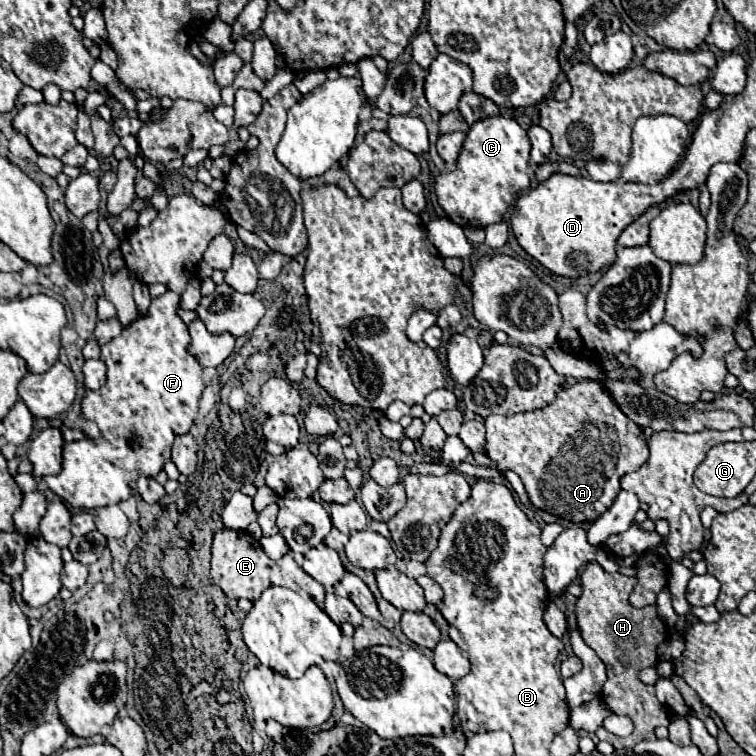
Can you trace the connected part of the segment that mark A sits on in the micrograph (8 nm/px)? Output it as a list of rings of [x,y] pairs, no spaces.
[[[588,379],[572,385],[566,383],[546,407],[512,417],[490,415],[486,419],[486,455],[492,459],[494,469],[510,469],[520,475],[536,509],[544,509],[564,519],[570,517],[574,523],[584,523],[596,521],[612,505],[620,491],[620,473],[624,475],[640,469],[648,461],[648,445],[642,429],[622,413],[616,401],[612,401],[606,381]]]

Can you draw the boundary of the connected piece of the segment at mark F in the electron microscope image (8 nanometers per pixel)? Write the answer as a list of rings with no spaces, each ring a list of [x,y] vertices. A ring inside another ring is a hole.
[[[166,291],[152,299],[148,311],[142,315],[142,321],[160,333],[134,333],[134,323],[130,323],[122,329],[120,337],[102,345],[100,359],[106,363],[106,383],[100,389],[87,390],[81,402],[84,417],[98,425],[102,437],[66,443],[62,471],[58,475],[34,477],[18,473],[16,483],[24,493],[34,491],[44,481],[72,507],[100,509],[128,499],[130,481],[138,479],[138,475],[154,477],[164,467],[170,459],[174,437],[188,433],[194,425],[198,401],[206,387],[204,367],[188,353],[190,337],[184,321],[178,317],[178,307],[180,295]],[[146,387],[148,399],[144,399]]]

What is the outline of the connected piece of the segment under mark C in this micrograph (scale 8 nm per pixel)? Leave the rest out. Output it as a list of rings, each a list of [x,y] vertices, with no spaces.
[[[502,115],[480,119],[466,135],[456,171],[436,177],[434,187],[438,203],[458,225],[486,227],[502,221],[506,209],[524,189],[530,187],[530,179],[526,175],[528,153],[530,141],[526,129],[522,129],[514,119]]]

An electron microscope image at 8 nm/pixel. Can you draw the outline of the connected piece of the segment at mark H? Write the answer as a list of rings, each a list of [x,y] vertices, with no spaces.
[[[588,563],[580,575],[582,595],[576,603],[576,619],[582,639],[594,649],[608,669],[608,681],[604,683],[602,699],[616,713],[626,715],[634,721],[634,733],[630,737],[616,737],[610,731],[598,729],[596,735],[602,741],[610,741],[616,749],[632,747],[644,739],[654,739],[654,729],[658,725],[670,723],[670,711],[656,699],[654,687],[644,685],[638,679],[642,667],[652,667],[658,663],[656,647],[668,639],[666,625],[662,625],[656,607],[636,609],[628,603],[628,595],[636,585],[636,577],[626,577],[620,573],[606,573],[598,563]]]

